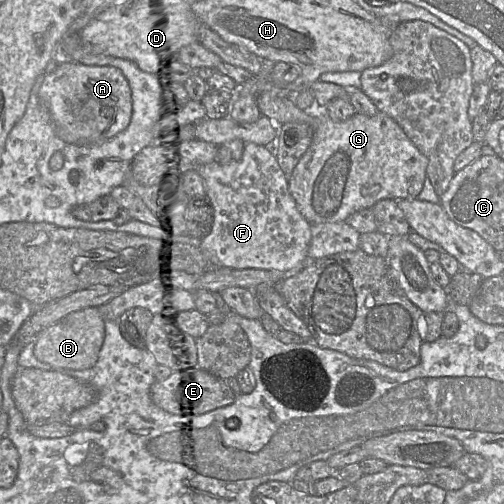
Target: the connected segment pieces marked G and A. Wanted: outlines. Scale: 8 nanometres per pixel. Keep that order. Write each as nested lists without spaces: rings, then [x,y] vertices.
[[[270,90],[257,95],[256,102],[262,115],[276,125],[300,122],[313,128],[312,143],[288,179],[289,191],[297,208],[310,224],[346,221],[354,212],[372,208],[381,200],[416,199],[422,192],[427,177],[428,158],[407,137],[399,124],[385,113],[379,111],[374,116],[356,113],[346,121],[335,122],[327,114],[303,111],[293,99]]]
[[[66,61],[46,74],[38,96],[48,110],[56,135],[76,145],[100,144],[125,130],[132,117],[132,95],[122,71],[113,66]]]

